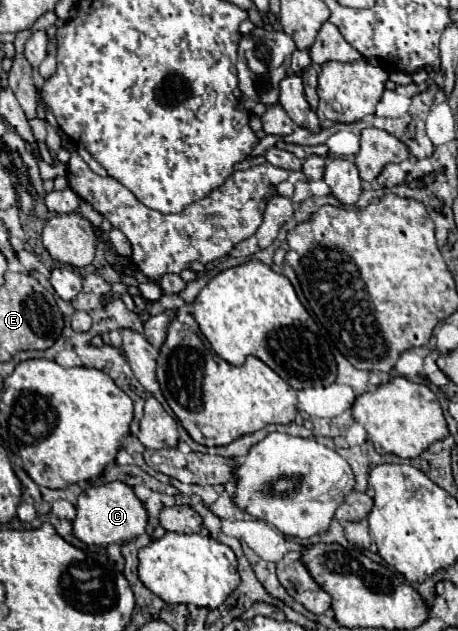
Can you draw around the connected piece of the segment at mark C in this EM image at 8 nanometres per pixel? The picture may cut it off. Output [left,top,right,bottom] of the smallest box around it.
[74,480,148,546]

